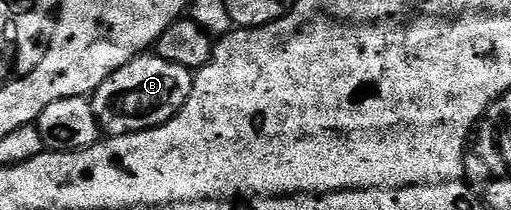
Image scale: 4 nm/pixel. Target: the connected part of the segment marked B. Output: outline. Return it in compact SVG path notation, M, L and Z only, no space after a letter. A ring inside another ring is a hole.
M153 52L132 58L93 91L91 101L97 122L109 136L134 134L163 126L187 104L193 91L194 77L194 71L158 58Z

